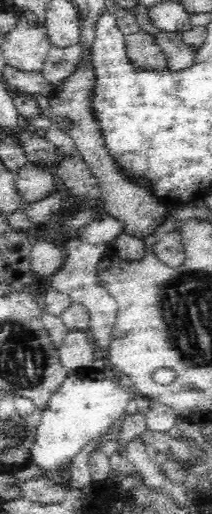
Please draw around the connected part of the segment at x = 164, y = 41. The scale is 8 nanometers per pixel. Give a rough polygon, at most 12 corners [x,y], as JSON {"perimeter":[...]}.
{"perimeter":[[180,33],[153,34],[170,73],[194,62],[196,49]]}

